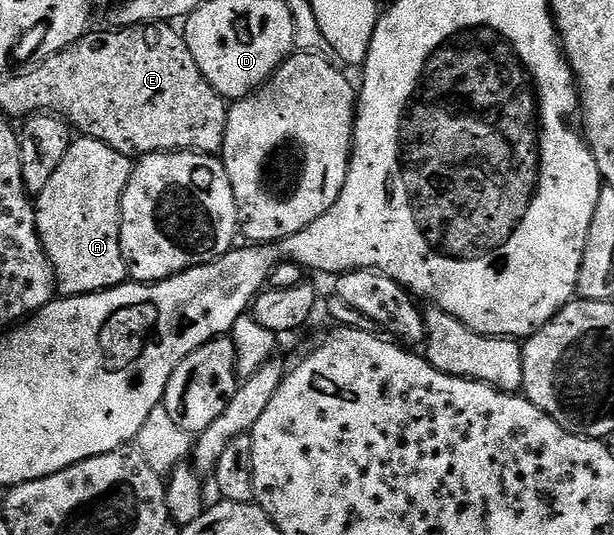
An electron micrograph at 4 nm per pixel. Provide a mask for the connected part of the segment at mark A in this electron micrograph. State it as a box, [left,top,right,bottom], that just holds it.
[34,136,133,296]

